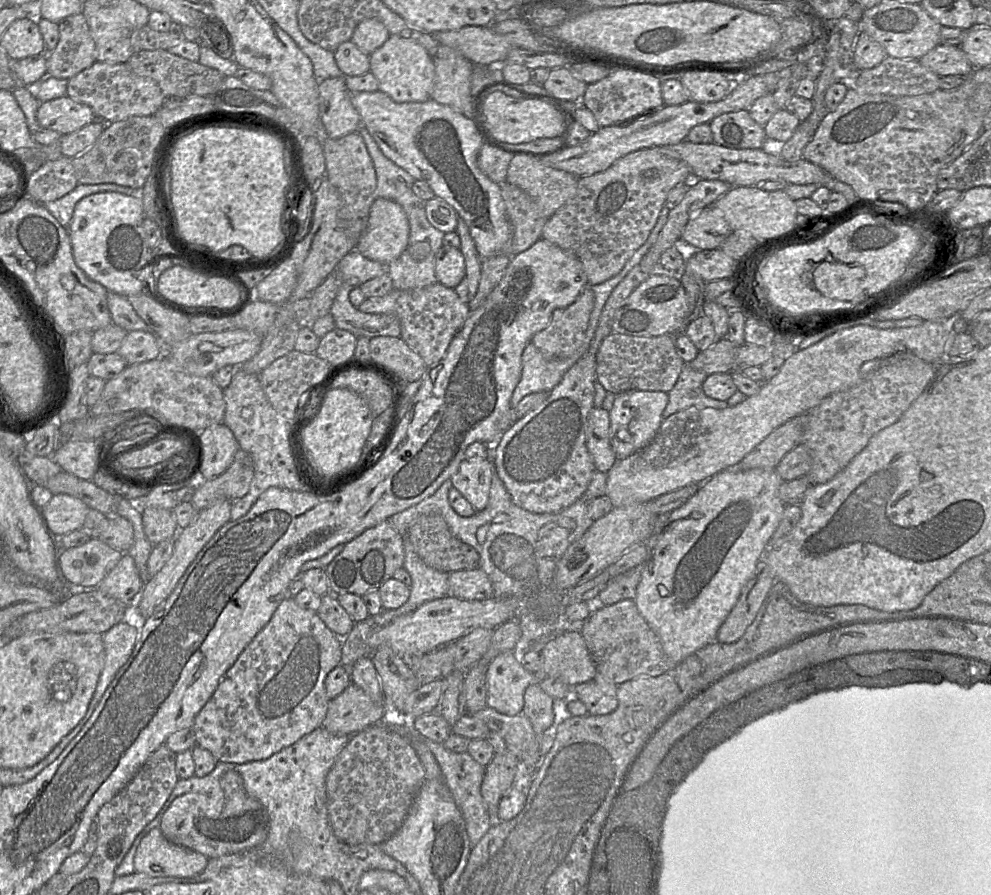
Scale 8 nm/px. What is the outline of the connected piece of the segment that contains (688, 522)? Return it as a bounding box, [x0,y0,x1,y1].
[634,469,785,663]

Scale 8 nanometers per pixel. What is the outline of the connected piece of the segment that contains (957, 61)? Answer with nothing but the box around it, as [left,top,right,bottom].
[919,44,975,78]

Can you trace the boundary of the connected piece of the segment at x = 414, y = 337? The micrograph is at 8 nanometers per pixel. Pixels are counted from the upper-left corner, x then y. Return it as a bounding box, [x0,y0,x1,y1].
[358,282,471,367]

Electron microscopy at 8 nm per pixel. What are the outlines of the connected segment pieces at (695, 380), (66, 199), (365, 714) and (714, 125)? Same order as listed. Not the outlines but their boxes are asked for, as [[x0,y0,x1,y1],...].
[[663,365,727,419],[43,183,141,228],[320,683,385,735],[710,110,767,149]]

